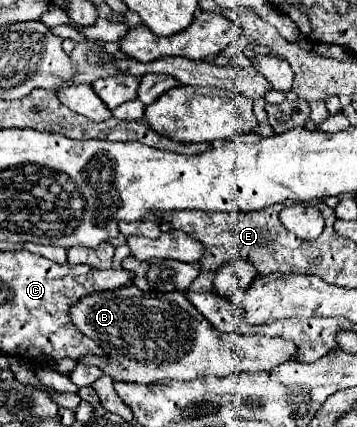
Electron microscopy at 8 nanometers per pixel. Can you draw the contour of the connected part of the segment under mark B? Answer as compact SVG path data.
M128 285L118 291L98 291L86 297L80 297L76 305L70 307L70 317L76 329L82 335L96 341L96 345L104 351L102 357L82 357L78 359L80 365L96 365L106 375L116 381L134 381L134 383L156 383L162 379L178 379L190 381L200 377L226 377L236 373L258 373L268 371L288 359L294 357L296 345L286 339L266 337L266 335L236 335L236 333L220 333L214 329L194 305L188 301L184 291L170 291L170 293L154 293L154 291L140 291L134 285Z

